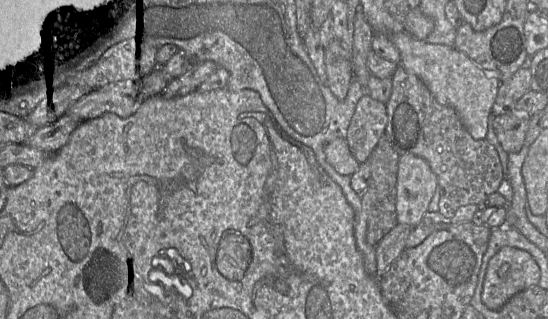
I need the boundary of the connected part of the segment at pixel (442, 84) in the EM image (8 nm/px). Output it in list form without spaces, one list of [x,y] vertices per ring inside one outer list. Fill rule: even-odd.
[[[405,31],[387,36],[400,52],[399,64],[421,79],[438,103],[453,108],[474,139],[486,139],[488,118],[501,81],[455,47],[418,40]]]

